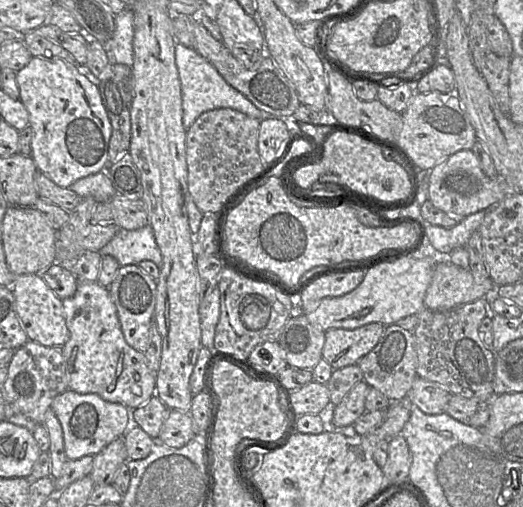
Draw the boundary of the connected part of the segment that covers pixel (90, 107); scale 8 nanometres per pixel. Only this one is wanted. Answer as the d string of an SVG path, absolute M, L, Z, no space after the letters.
M32 57L30 62L16 72L19 87L18 99L29 114L31 136L31 158L36 168L56 185L68 188L74 182L91 174L101 172L109 162L109 142L113 127L103 104L96 78L92 78L84 67L70 67L60 61L43 57Z

